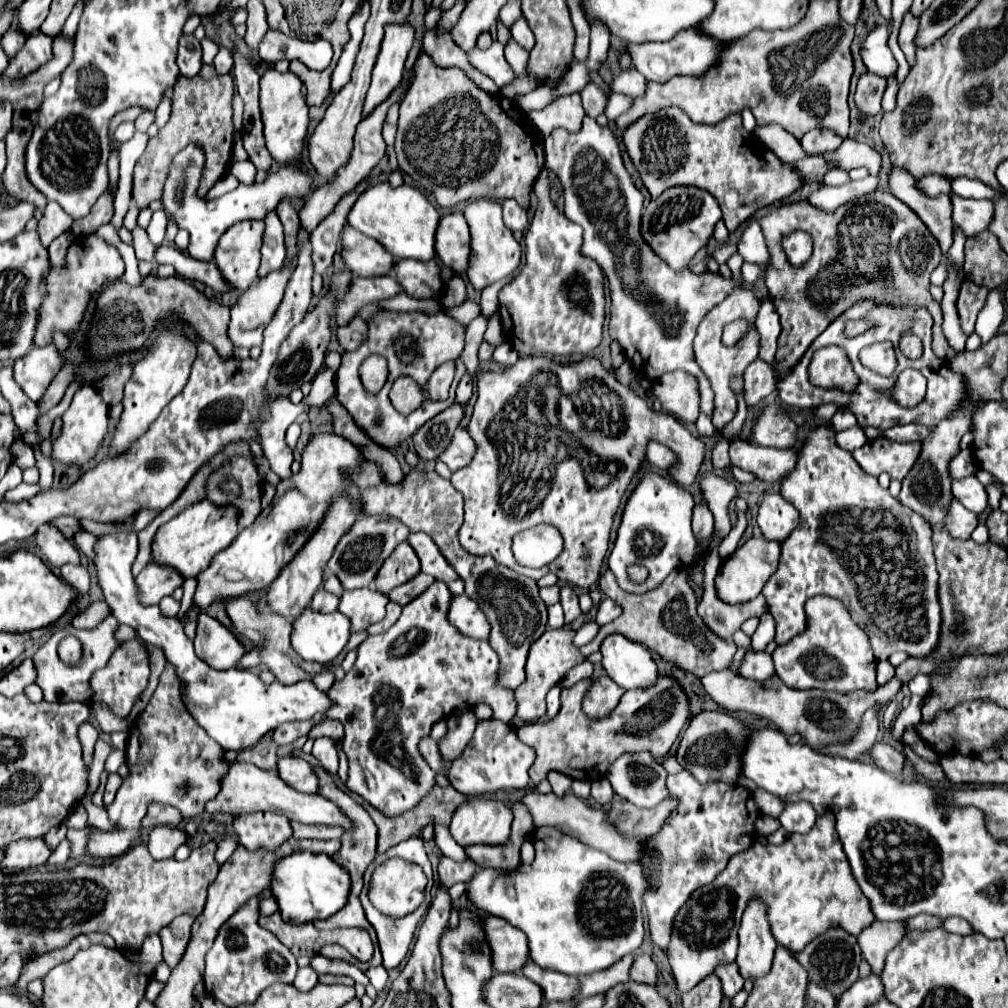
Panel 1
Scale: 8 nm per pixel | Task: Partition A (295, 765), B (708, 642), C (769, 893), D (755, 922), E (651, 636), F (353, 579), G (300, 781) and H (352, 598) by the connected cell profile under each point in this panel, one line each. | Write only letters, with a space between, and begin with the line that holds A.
A G
B E
C
D
F
H

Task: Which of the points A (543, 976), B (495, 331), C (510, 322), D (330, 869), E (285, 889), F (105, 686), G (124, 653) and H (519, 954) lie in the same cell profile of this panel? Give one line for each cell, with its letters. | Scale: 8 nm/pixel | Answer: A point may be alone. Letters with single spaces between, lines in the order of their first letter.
A
B
C
D E
F G
H

